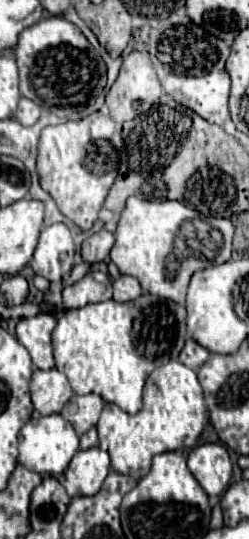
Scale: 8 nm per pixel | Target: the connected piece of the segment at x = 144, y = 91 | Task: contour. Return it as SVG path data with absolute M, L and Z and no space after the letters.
M131 51L125 59L123 59L123 67L119 71L117 81L113 83L113 87L109 89L105 103L111 111L111 117L115 121L131 121L141 113L147 113L151 109L151 105L155 105L159 101L159 97L163 95L163 89L157 81L157 73L151 65L151 59L147 53L141 51Z

